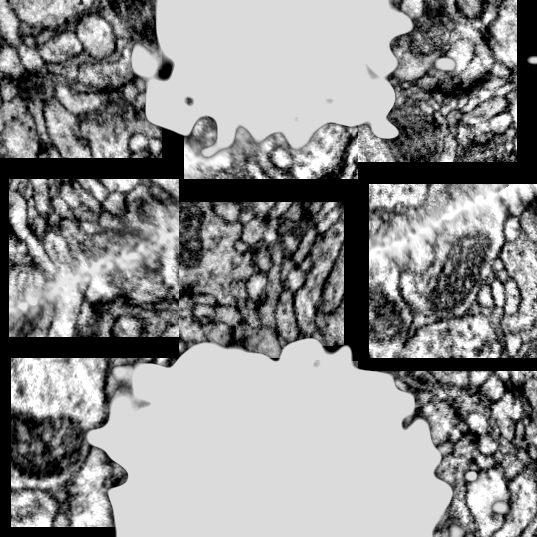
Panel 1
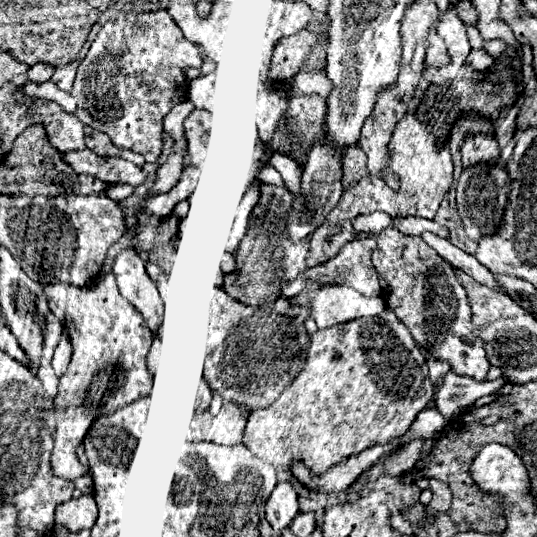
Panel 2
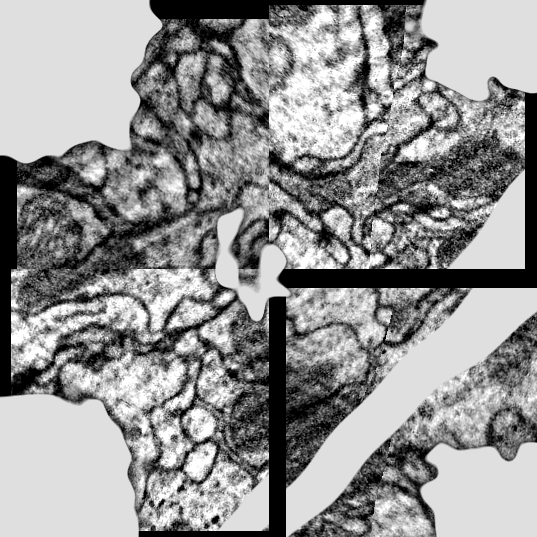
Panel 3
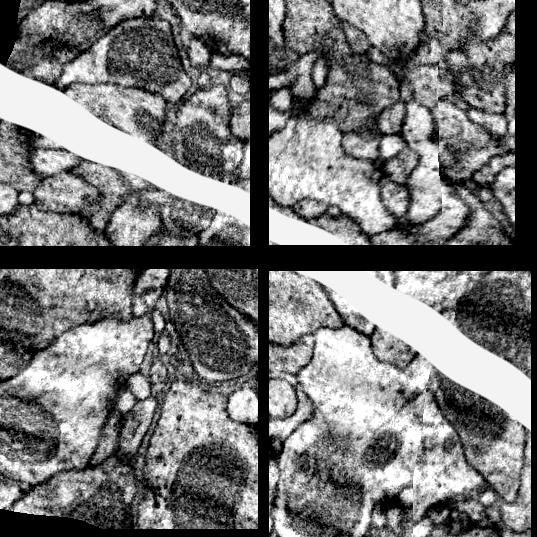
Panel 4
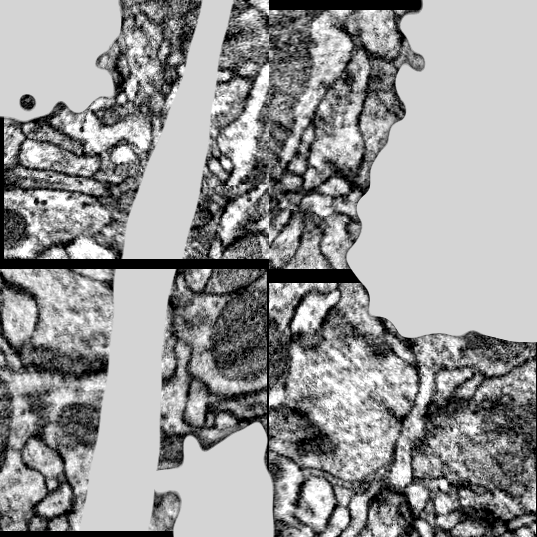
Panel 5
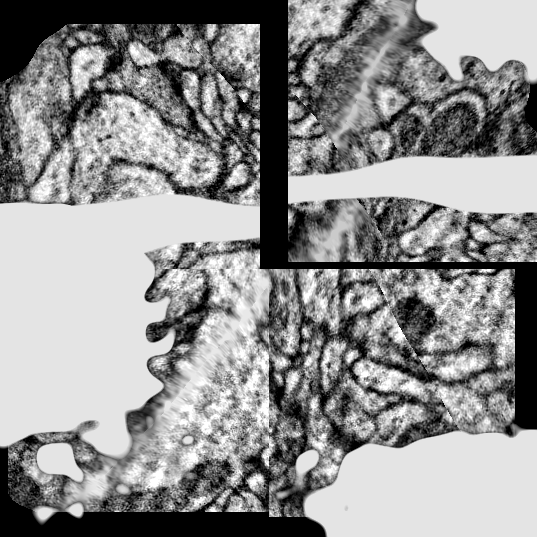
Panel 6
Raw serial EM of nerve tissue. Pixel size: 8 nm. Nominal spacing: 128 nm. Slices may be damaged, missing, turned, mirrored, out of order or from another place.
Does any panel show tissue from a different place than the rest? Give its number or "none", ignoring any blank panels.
1

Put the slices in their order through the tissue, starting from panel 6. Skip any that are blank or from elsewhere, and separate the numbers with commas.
6, 3, 4, 2, 5

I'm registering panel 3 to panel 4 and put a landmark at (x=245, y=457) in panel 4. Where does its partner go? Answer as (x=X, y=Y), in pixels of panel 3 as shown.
(x=171, y=500)

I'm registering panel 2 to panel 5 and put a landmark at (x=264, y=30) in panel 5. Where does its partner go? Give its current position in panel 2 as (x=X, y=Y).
(x=329, y=56)

